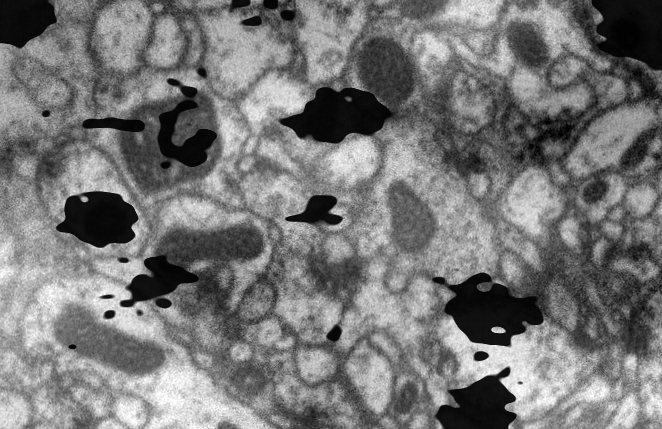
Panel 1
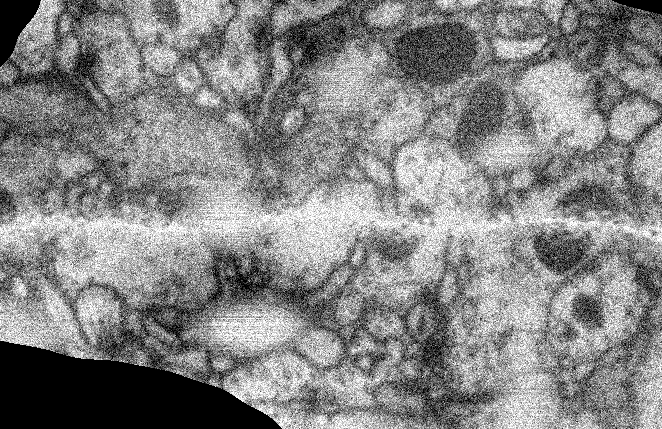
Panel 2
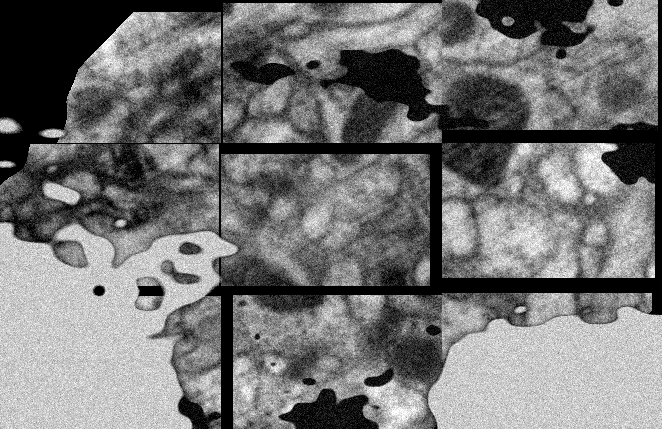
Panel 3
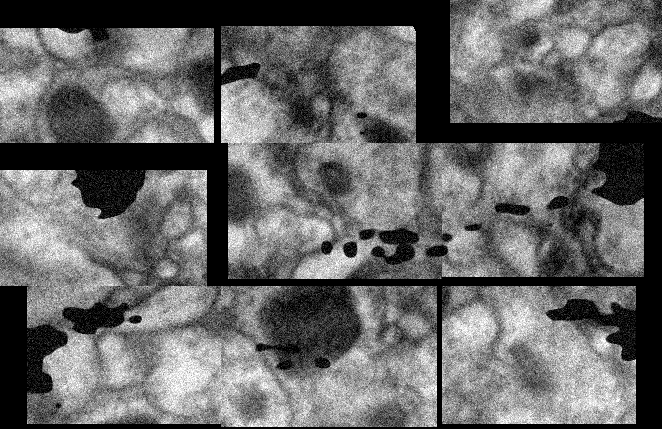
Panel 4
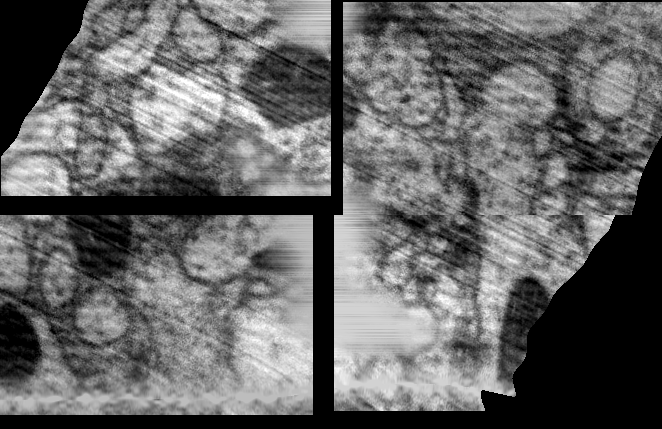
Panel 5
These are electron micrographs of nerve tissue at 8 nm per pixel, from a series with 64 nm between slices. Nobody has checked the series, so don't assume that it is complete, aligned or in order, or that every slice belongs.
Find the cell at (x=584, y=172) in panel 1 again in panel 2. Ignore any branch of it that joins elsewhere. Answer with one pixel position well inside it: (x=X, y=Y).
(x=168, y=0)

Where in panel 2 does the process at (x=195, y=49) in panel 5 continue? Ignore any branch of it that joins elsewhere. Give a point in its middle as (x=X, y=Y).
(x=631, y=115)

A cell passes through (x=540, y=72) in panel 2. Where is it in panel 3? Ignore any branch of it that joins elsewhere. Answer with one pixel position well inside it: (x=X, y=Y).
(x=514, y=241)

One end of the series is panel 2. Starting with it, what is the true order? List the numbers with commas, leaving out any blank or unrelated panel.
2, 5, 4, 1, 3

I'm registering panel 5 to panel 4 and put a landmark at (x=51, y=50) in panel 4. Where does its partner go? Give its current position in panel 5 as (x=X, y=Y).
(x=66, y=177)

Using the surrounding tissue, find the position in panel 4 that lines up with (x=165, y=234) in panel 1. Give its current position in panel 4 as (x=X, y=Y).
(x=310, y=413)

